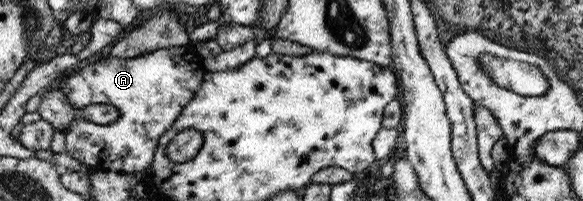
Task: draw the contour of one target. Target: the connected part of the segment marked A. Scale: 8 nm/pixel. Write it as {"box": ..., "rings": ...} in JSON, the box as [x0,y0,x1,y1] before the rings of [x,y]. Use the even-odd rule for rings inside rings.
{"box":[60,45,204,172],"rings":[[[193,45],[183,47],[160,49],[133,59],[113,57],[110,55],[89,64],[80,72],[68,77],[62,82],[60,89],[69,96],[70,102],[75,107],[86,108],[95,104],[114,105],[121,110],[121,117],[112,124],[101,125],[97,122],[87,122],[83,117],[78,117],[67,134],[67,151],[90,165],[97,172],[143,172],[154,165],[160,141],[184,115],[185,108],[197,97],[201,84],[204,83],[203,58],[197,54]]]}

